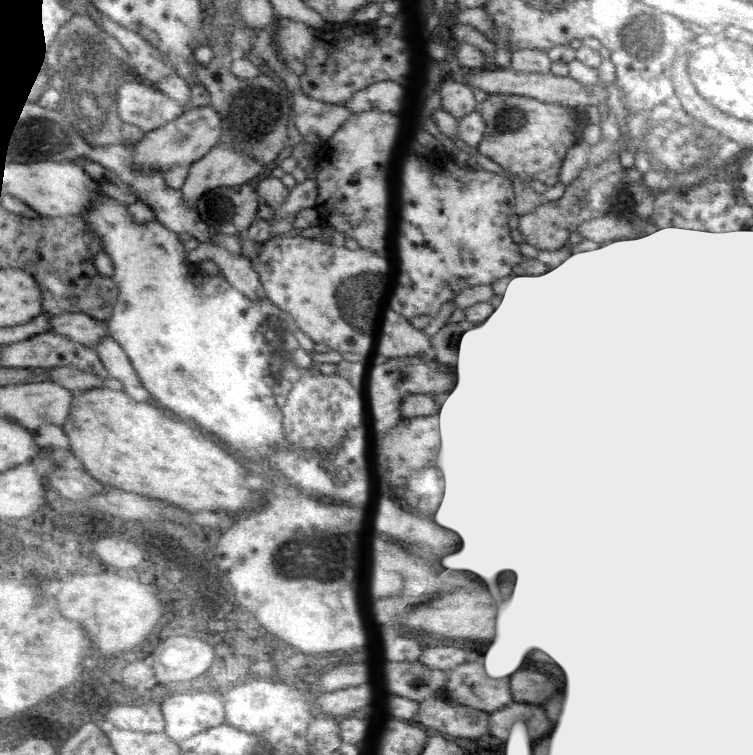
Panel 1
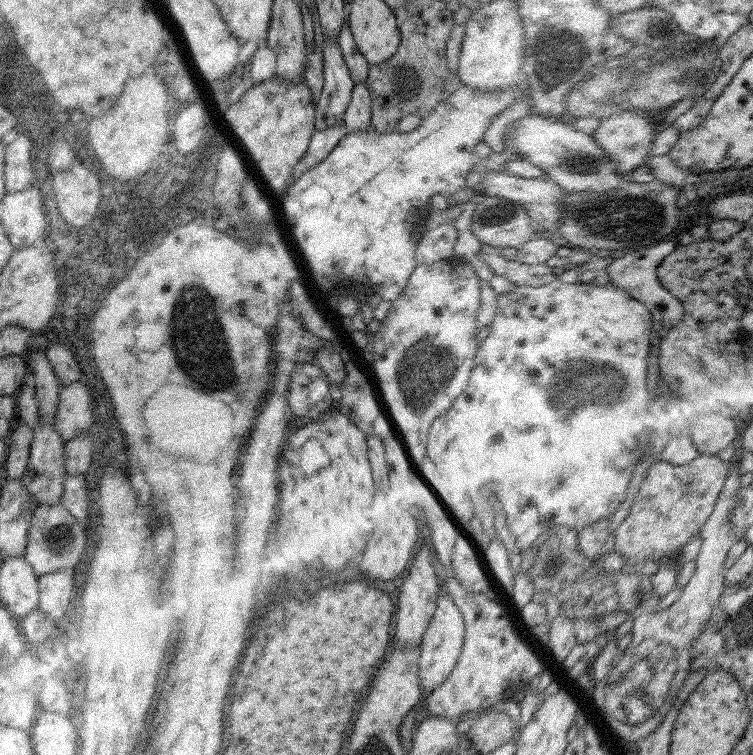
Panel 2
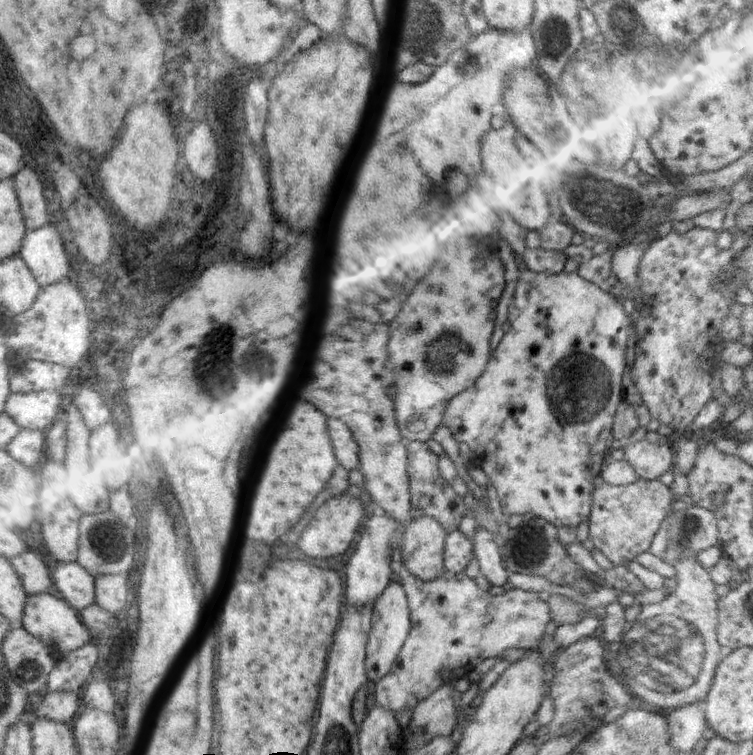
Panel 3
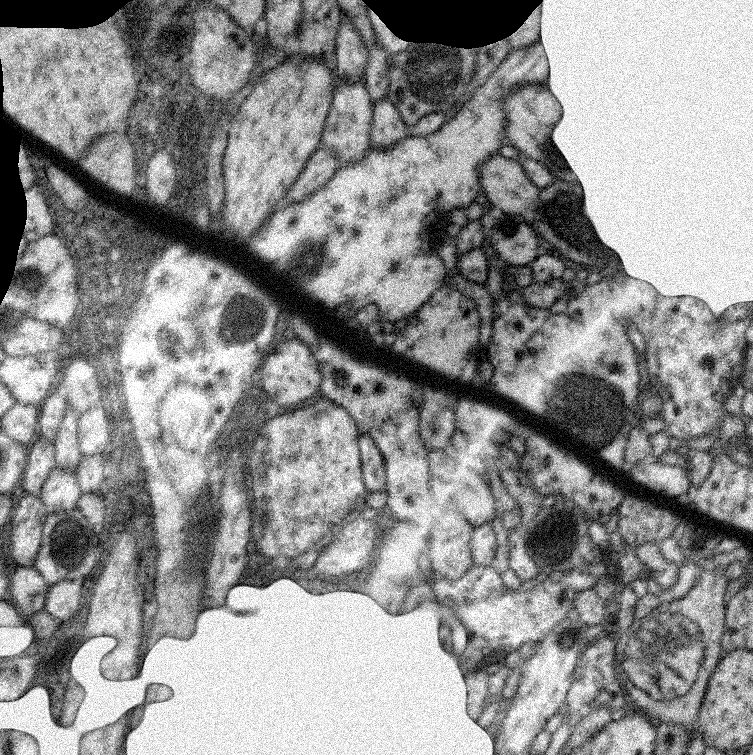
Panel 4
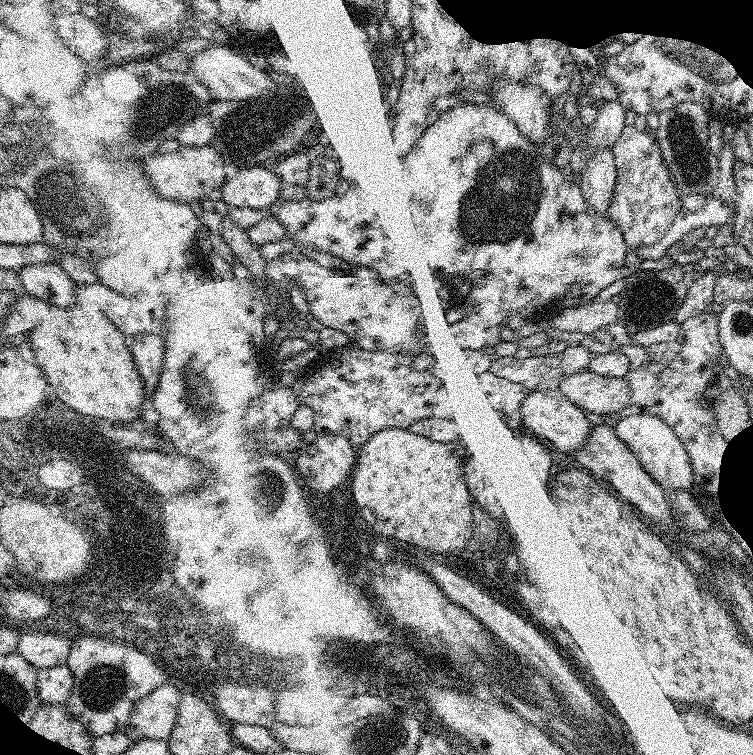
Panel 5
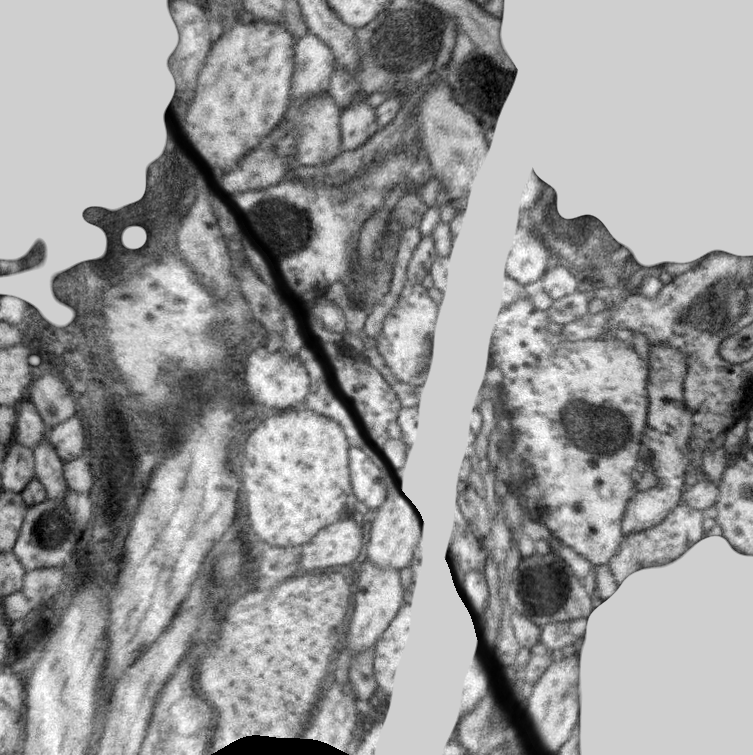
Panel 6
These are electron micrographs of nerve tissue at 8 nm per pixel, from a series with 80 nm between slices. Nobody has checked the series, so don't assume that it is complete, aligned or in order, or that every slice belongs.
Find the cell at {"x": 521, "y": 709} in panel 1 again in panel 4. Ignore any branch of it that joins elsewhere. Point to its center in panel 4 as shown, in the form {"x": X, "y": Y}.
{"x": 29, "y": 590}

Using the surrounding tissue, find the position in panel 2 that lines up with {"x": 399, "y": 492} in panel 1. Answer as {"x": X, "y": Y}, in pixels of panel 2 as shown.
{"x": 302, "y": 437}

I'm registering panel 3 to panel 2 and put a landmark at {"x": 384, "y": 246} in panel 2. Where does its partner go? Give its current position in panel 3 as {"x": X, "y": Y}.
{"x": 404, "y": 230}

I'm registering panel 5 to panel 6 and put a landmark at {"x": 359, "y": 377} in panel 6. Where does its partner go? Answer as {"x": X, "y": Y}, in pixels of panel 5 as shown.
{"x": 361, "y": 359}

